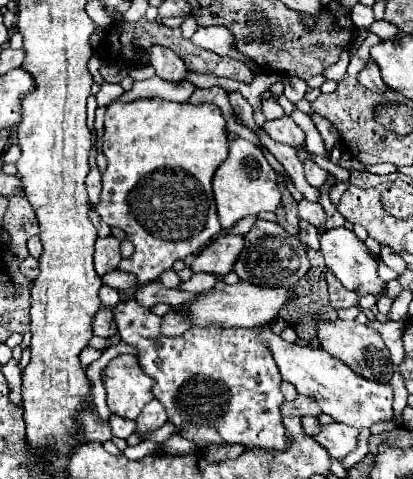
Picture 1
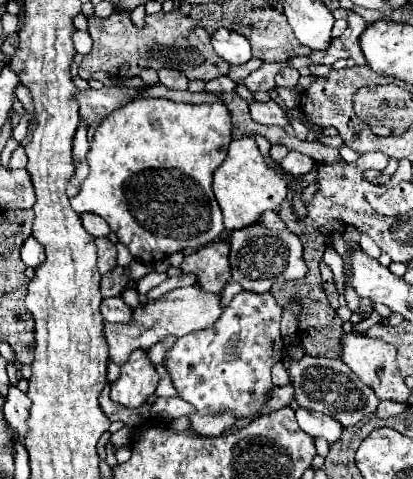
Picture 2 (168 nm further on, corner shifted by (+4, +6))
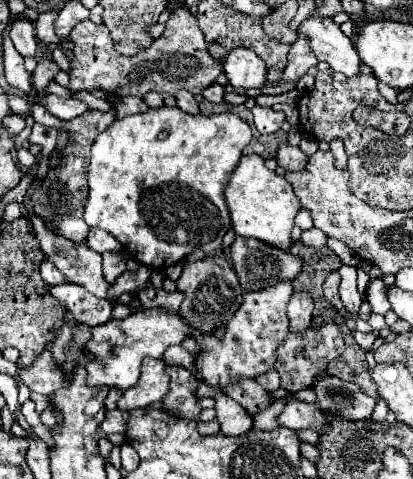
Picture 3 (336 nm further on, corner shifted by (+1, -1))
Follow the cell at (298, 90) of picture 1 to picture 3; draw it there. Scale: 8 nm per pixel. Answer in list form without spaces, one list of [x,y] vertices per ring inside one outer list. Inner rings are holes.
[[[298,34],[298,40],[292,44],[292,48],[288,52],[288,66],[284,70],[282,80],[284,82],[298,80],[298,78],[302,78],[308,72],[308,68],[312,68],[316,64],[318,64],[318,60],[310,52],[310,42],[306,40],[306,36]]]

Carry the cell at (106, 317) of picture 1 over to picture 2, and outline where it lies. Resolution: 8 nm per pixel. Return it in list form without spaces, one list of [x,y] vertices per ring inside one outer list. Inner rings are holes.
[[[191,285],[191,287],[179,287],[173,289],[171,293],[163,295],[157,301],[147,301],[143,305],[137,307],[137,319],[133,319],[131,323],[105,323],[103,333],[109,345],[109,357],[121,365],[127,361],[129,353],[133,349],[149,349],[153,343],[157,343],[159,339],[163,339],[165,335],[175,335],[175,337],[183,337],[191,331],[201,331],[211,327],[221,315],[223,315],[223,305],[221,305],[221,295],[215,293],[207,293],[205,289],[201,289],[199,285]]]

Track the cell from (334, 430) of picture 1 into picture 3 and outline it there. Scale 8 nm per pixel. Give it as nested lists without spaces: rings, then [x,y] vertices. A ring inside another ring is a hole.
[[[292,394],[286,396],[288,402],[282,410],[282,414],[278,416],[278,424],[292,428],[292,430],[304,430],[304,428],[312,428],[312,430],[322,430],[326,426],[326,420],[322,416],[322,412],[314,406],[314,404],[306,404],[296,400]]]

